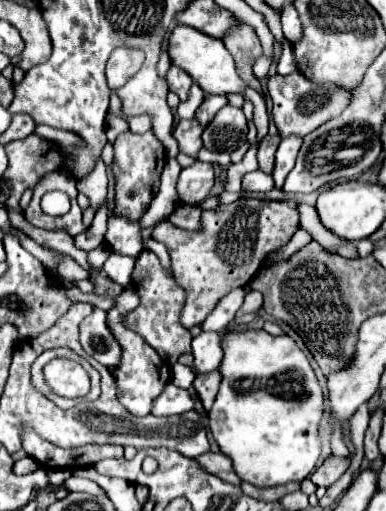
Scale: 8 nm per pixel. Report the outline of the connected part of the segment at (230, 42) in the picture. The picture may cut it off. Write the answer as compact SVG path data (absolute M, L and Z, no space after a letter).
M238 22L230 32L228 32L228 36L224 38L224 46L230 50L230 54L234 56L234 62L236 62L236 70L238 70L238 74L240 74L240 78L250 86L250 88L254 88L256 92L260 92L262 96L264 96L264 92L262 92L262 86L260 86L260 80L254 76L254 72L252 72L252 66L254 66L254 60L262 54L262 46L260 46L260 40L258 40L258 36L256 36L256 32L252 30L252 26L248 26L248 24L244 24L244 22Z

